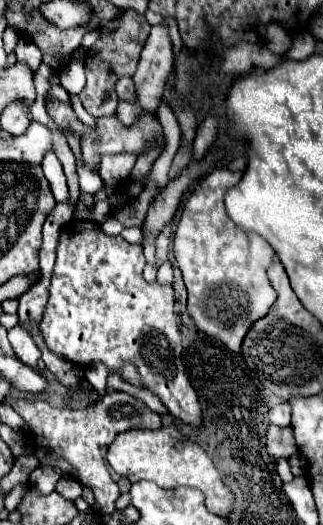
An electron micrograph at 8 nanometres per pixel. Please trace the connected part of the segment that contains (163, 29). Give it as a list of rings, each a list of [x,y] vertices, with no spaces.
[[[164,20],[162,24],[158,26],[152,26],[150,30],[150,36],[148,36],[148,42],[144,44],[144,50],[142,50],[142,56],[140,56],[140,64],[138,64],[138,70],[134,74],[134,82],[136,82],[136,94],[138,94],[138,100],[136,104],[126,104],[126,102],[120,102],[118,104],[118,116],[124,124],[132,124],[138,116],[140,110],[148,110],[148,112],[154,112],[156,106],[158,106],[158,100],[160,96],[164,94],[164,84],[166,84],[166,76],[170,72],[174,64],[174,50],[172,50],[172,42],[170,42],[170,36],[168,36],[168,22]]]

